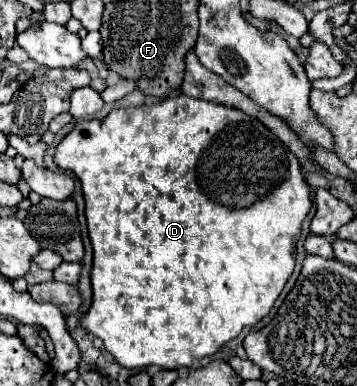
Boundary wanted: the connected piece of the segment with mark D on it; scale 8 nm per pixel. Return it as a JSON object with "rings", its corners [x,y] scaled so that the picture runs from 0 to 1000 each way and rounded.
{"rings":[[[490,246],[451,256],[429,272],[317,282],[294,308],[232,308],[204,339],[160,376],[154,422],[204,443],[227,469],[238,505],[238,557],[249,614],[261,630],[261,785],[227,842],[277,873],[317,930],[356,956],[395,956],[417,946],[445,946],[457,956],[535,951],[541,935],[608,915],[636,883],[658,878],[686,842],[714,842],[765,795],[770,775],[793,754],[804,723],[826,692],[826,630],[843,609],[843,578],[871,541],[871,490],[849,459],[843,422],[832,402],[765,350],[725,308],[619,267],[591,267],[569,256],[541,256],[524,246]]]}

